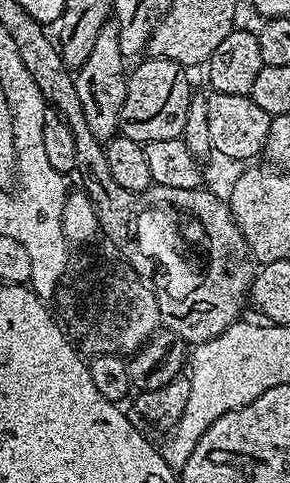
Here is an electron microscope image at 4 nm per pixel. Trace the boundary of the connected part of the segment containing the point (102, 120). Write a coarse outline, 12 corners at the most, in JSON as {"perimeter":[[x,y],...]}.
{"perimeter":[[107,20],[74,74],[92,136],[119,133],[127,59]]}

